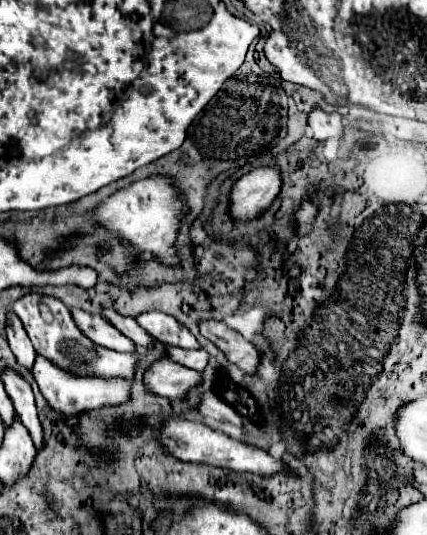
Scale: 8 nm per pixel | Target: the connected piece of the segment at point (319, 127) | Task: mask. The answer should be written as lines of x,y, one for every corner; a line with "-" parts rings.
312,110
310,118
310,134
316,142
326,142
328,138
342,138
344,136
344,126
340,114
326,114
322,110

